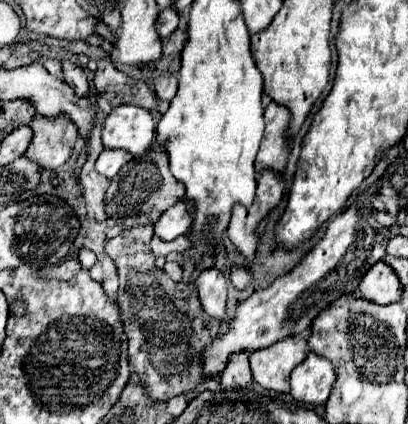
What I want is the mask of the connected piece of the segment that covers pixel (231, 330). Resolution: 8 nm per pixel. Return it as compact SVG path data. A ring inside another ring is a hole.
M358 206L348 208L344 214L330 220L324 238L308 252L308 256L286 276L274 280L268 288L256 290L248 300L240 302L236 316L228 324L228 332L218 336L208 350L204 350L204 374L216 376L224 370L226 360L230 354L240 350L260 350L270 344L274 344L280 338L296 336L302 330L310 328L316 314L326 310L336 298L342 294L352 294L358 284L362 282L364 274L370 270L372 264L382 260L386 242L390 240L390 230L382 228L374 234L374 244L370 250L370 256L364 258L362 246L358 246L358 240L362 240L354 232L356 222L362 218L362 210Z

